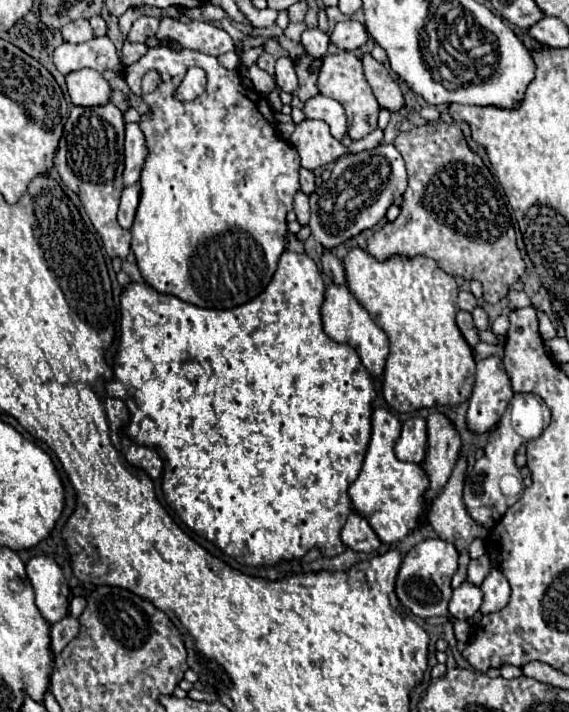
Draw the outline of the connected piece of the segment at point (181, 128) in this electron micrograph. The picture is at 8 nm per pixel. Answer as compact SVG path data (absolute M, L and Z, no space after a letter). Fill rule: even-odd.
M163 44L155 46L155 48L149 48L145 56L141 56L137 62L129 64L123 70L123 78L125 78L127 86L131 88L131 92L135 96L141 96L145 100L145 104L149 106L149 112L145 116L141 116L141 120L139 120L139 128L145 136L147 158L145 158L141 178L139 178L141 196L139 196L139 206L137 206L137 214L135 214L133 228L131 228L131 236L133 236L131 250L137 256L137 266L139 266L145 282L151 284L161 294L177 296L177 298L181 298L185 302L191 302L195 306L201 306L201 308L223 308L225 310L225 308L235 308L239 304L245 304L249 300L253 300L269 284L269 280L271 280L271 276L277 268L279 256L285 250L285 244L287 244L287 220L285 220L285 216L293 209L293 196L299 192L299 168L301 168L297 150L291 148L289 142L281 140L281 136L277 134L277 130L273 126L275 118L273 118L273 110L271 110L267 98L263 94L255 92L253 88L243 86L239 72L223 68L217 62L215 56L209 56L209 54L203 54L203 52L197 52L197 50L187 50L187 48L177 50L177 48L163 46ZM191 66L199 66L199 68L207 70L207 86L205 86L205 92L199 98L195 98L193 102L179 102L179 100L173 98L173 92L177 90L177 86L181 84L183 76L187 74L187 70ZM147 70L157 70L163 78L163 84L151 94L141 92L141 80L143 80Z

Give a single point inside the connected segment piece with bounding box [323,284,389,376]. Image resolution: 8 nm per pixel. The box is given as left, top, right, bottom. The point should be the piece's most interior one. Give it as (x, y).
(345, 320)

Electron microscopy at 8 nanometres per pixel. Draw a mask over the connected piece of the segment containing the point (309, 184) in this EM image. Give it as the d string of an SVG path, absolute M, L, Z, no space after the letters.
M301 168L301 192L309 196L313 190L315 190L315 176L313 176L313 172Z

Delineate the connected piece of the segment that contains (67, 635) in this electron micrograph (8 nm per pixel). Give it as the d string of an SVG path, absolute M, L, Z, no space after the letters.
M65 616L57 624L51 626L51 652L61 654L63 648L77 636L79 632L79 622L73 616Z

